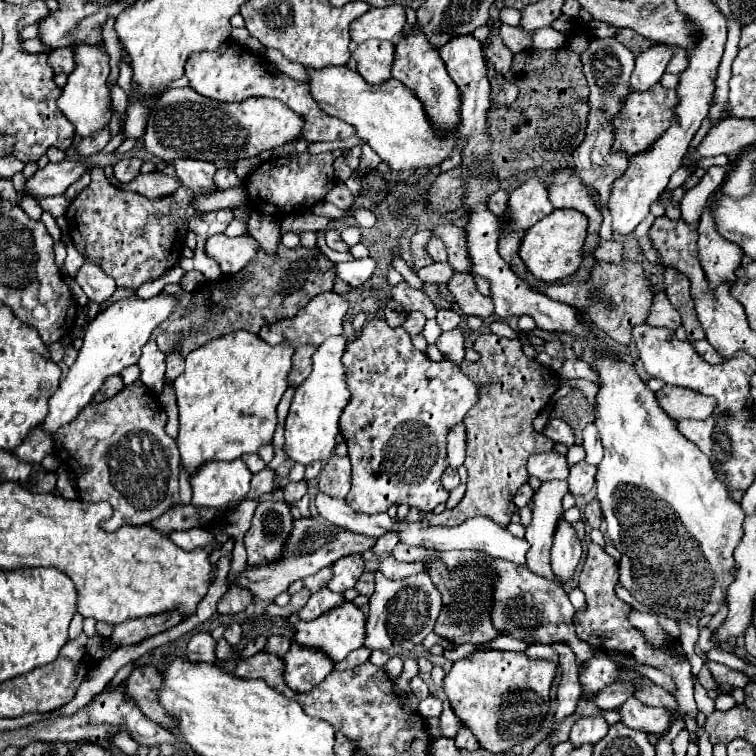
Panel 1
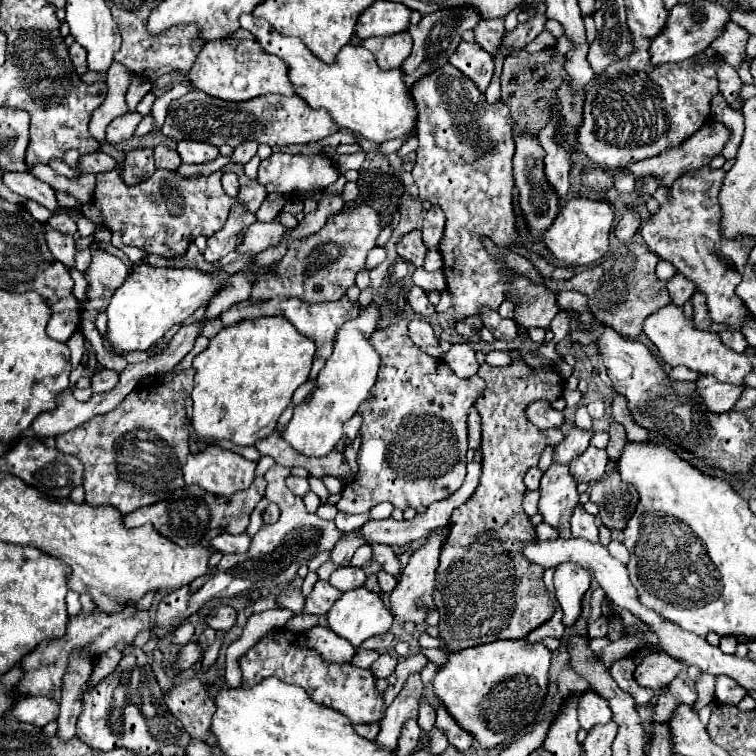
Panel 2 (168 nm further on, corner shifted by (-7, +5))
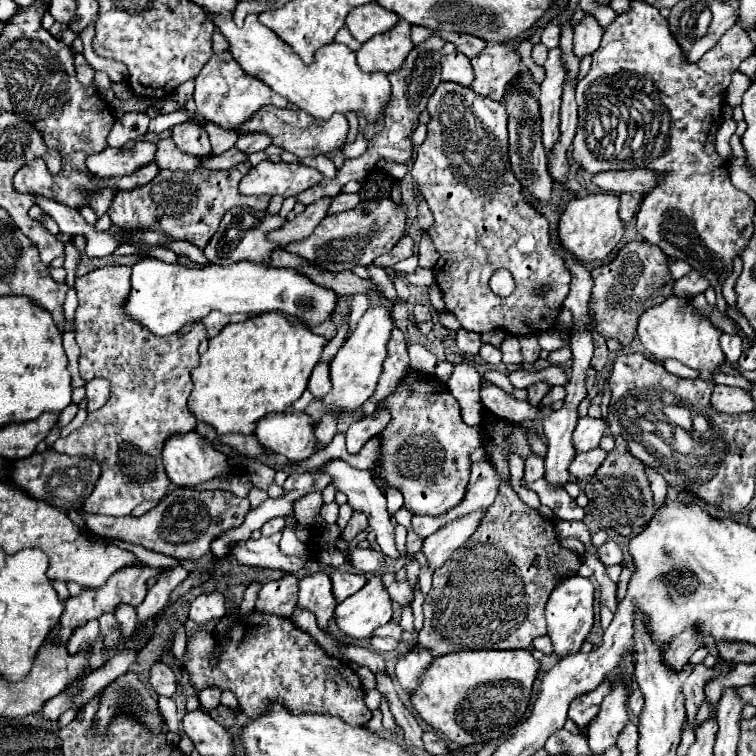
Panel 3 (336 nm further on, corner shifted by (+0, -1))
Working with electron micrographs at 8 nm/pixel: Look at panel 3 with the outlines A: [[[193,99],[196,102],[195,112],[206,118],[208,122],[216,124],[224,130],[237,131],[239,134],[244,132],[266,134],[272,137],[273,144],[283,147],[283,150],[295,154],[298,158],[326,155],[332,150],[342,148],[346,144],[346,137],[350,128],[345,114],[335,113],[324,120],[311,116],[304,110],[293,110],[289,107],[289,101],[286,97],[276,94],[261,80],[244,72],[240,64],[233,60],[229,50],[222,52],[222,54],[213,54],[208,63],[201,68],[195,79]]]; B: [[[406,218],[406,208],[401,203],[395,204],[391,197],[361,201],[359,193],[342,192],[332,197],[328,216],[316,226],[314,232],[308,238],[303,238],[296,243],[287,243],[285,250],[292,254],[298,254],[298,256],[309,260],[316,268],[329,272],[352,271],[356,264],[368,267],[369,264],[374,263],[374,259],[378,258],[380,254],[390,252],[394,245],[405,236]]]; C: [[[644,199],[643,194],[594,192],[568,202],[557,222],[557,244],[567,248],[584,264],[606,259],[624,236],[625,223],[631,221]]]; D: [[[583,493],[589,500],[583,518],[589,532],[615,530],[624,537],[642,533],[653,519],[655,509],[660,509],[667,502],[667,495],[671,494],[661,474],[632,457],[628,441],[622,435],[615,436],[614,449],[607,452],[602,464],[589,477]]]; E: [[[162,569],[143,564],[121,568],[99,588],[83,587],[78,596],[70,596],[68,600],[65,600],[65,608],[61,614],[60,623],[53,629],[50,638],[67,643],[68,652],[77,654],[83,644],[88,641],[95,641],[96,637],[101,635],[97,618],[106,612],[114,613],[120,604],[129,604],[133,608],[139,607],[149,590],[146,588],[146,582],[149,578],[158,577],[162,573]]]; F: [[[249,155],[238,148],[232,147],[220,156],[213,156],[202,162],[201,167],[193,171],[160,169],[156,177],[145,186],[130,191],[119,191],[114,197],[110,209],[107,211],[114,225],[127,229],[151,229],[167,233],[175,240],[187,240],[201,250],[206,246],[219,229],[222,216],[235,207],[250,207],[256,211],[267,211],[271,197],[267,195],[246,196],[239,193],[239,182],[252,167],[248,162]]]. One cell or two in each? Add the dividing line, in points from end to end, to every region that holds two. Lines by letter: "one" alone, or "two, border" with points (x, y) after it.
A: two, border (288, 107), (278, 107), (270, 104), (263, 106), (237, 130)
B: two, border (361, 201), (349, 209), (328, 213)
C: two, border (619, 195), (618, 215), (625, 222)
D: two, border (645, 465), (644, 470), (649, 480), (655, 508)
E: two, border (96, 621), (89, 620), (79, 625), (71, 633), (67, 642)
F: two, border (247, 161), (241, 161), (224, 169), (201, 167)

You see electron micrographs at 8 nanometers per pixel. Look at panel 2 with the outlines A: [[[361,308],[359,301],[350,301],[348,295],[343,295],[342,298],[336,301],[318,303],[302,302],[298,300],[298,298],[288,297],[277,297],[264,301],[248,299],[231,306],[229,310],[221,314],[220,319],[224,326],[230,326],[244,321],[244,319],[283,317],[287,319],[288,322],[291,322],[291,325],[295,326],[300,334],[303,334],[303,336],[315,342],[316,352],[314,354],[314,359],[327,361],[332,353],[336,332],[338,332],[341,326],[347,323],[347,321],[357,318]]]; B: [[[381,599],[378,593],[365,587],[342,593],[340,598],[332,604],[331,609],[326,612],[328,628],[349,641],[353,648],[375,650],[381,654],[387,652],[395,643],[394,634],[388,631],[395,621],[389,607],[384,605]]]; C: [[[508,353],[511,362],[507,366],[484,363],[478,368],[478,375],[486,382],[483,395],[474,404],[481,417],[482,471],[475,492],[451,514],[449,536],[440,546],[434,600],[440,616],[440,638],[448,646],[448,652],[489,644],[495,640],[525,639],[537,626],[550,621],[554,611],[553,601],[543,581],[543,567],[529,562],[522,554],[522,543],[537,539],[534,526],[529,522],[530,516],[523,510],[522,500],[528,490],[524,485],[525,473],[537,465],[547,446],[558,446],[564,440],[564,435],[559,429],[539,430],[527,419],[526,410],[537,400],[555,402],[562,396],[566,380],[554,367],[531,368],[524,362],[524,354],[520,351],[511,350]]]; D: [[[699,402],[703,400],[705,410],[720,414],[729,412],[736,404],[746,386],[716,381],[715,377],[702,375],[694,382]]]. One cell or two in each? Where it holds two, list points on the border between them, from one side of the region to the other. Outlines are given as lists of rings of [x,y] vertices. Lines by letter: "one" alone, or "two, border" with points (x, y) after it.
A: one
B: two, border (388, 631), (369, 637), (357, 646)
C: one
D: one

